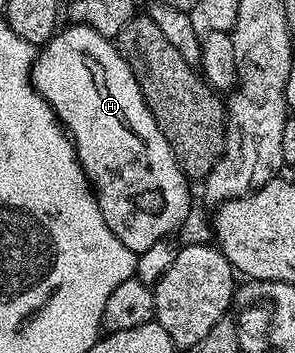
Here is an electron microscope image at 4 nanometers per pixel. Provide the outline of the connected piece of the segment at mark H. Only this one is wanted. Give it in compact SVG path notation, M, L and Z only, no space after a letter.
M70 23L68 27L65 29L62 27L36 53L31 73L31 83L37 89L38 96L42 96L53 107L53 112L60 120L62 128L69 133L69 139L73 141L73 148L77 152L77 161L83 166L85 177L89 179L89 184L93 187L93 193L97 195L99 210L103 214L103 222L107 222L107 226L111 226L111 234L115 234L115 238L119 238L119 242L123 242L123 246L127 246L132 252L139 254L143 250L151 250L151 246L155 246L155 242L172 237L172 232L188 218L191 181L179 166L171 146L167 146L167 138L163 138L151 110L145 104L143 94L139 90L139 82L135 82L135 74L131 70L131 66L127 66L127 62L121 57L121 52L117 49L116 43L110 37L99 34L82 24Z

